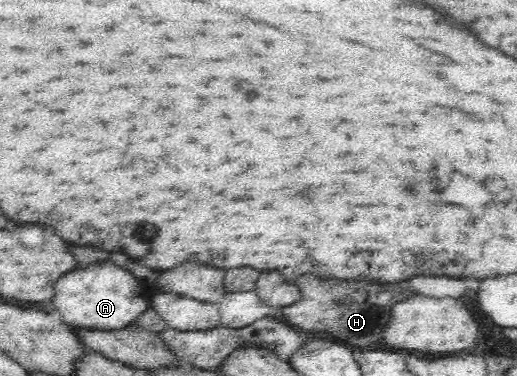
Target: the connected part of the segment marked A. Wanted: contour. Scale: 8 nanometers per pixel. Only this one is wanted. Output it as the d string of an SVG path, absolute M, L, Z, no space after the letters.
M91 263L85 269L75 269L65 273L55 285L54 297L51 299L61 314L63 321L72 329L121 329L149 309L150 302L145 297L143 281L129 271L111 263Z

